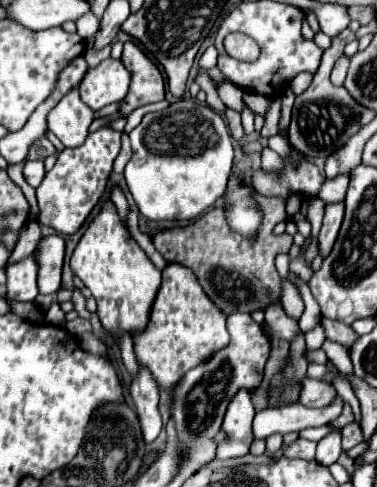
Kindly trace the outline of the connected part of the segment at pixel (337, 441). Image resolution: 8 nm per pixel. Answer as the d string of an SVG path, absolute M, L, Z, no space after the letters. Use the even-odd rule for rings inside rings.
M335 430L317 442L317 462L329 466L337 462L341 454L341 434Z

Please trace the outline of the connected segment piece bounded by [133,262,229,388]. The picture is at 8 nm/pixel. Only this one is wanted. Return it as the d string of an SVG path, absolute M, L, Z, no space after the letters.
M167 262L163 284L149 312L149 322L143 330L133 334L139 364L145 364L151 370L161 388L173 388L191 366L197 366L203 358L211 358L211 354L227 346L227 342L229 332L225 328L225 314L207 298L199 280L195 280L195 274L187 266Z

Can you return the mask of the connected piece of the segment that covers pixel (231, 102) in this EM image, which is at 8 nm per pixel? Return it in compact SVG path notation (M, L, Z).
M217 84L217 94L229 108L235 108L237 112L241 112L243 90L237 90L237 86L233 86L233 84Z

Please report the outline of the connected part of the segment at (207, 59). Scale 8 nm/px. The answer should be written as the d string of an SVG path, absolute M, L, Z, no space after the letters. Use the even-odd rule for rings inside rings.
M209 46L203 52L203 56L199 58L199 68L209 70L209 68L215 68L215 66L217 66L217 48L215 46Z

